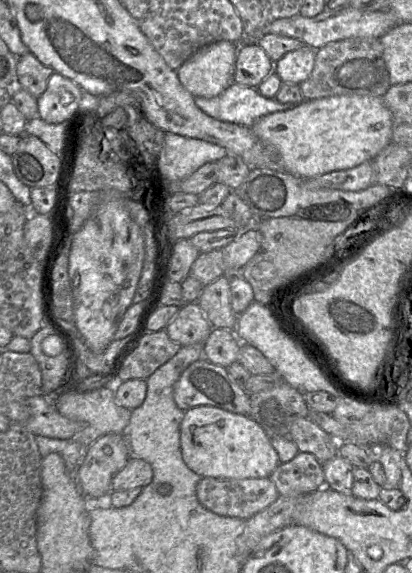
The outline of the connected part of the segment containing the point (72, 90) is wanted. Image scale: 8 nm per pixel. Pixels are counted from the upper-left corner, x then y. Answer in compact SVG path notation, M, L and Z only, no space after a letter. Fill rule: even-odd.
M53 72L47 82L45 92L37 98L39 117L50 124L58 124L67 121L69 117L74 117L81 110L79 103L83 90L69 78Z

